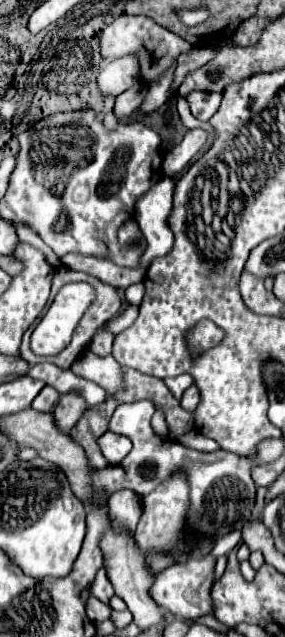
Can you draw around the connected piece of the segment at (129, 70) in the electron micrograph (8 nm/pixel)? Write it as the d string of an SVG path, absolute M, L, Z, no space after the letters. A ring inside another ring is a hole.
M122 57L112 63L106 63L98 75L98 91L102 97L118 97L120 93L138 83L140 77L136 57Z

